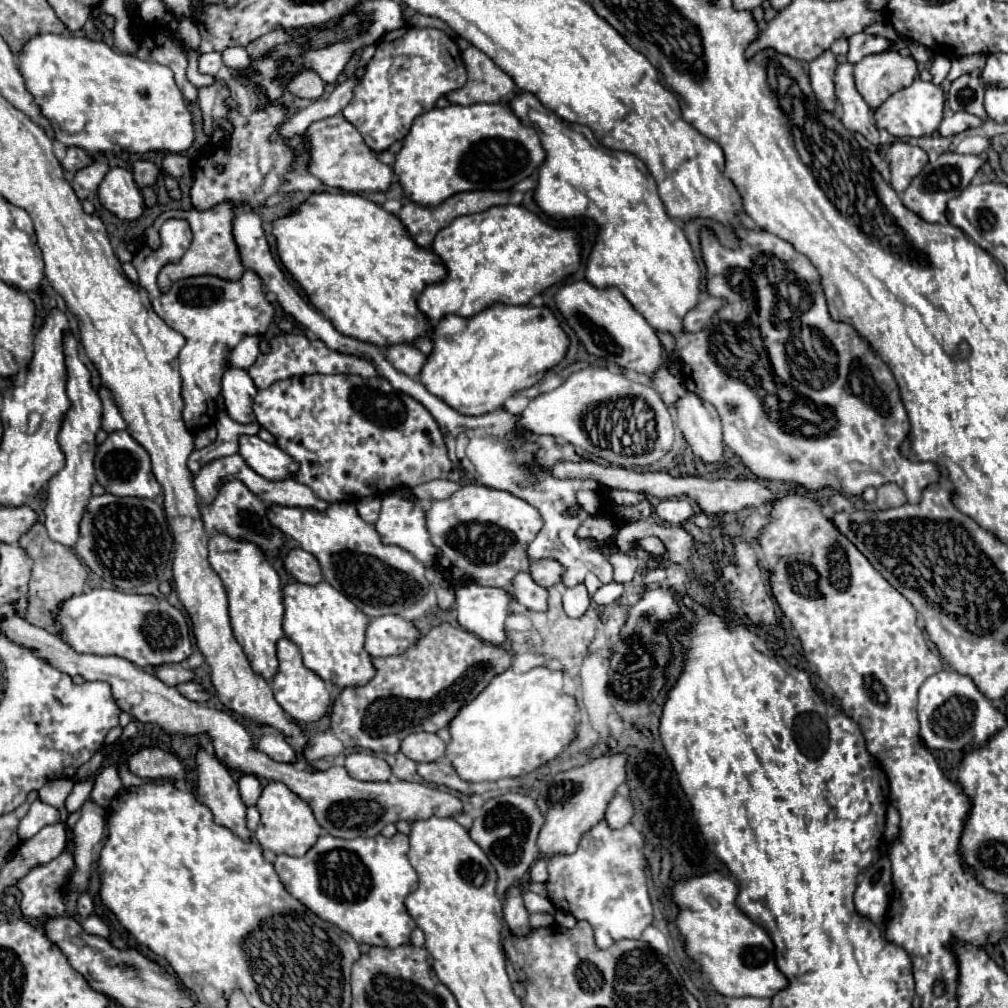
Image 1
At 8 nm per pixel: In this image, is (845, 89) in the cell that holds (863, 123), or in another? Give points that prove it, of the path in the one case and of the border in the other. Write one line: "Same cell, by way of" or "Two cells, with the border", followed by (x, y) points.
Same cell, by way of (862, 110)

